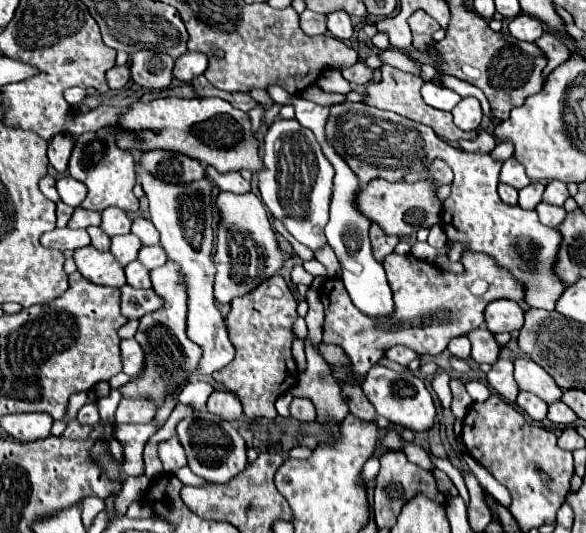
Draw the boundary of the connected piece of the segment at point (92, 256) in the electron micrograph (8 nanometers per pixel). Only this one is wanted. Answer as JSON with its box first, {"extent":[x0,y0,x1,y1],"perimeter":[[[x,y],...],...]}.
{"extent":[74,245,126,287],"perimeter":[[[92,245],[76,249],[74,259],[78,265],[78,271],[84,279],[96,283],[96,285],[108,285],[108,287],[122,287],[126,283],[124,267],[114,259],[110,251],[98,251]]]}

